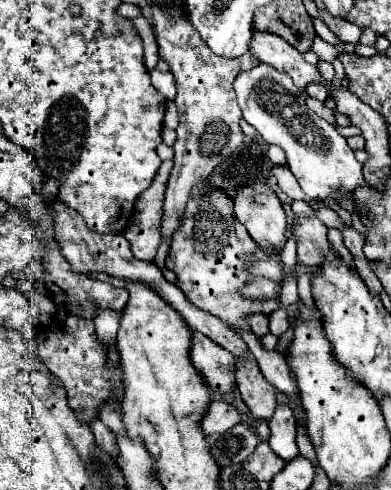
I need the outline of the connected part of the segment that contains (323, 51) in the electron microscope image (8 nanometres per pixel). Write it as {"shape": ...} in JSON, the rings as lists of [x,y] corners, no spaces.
{"shape":[[[315,36],[315,38],[313,38],[313,44],[311,44],[311,50],[319,56],[319,60],[327,60],[327,62],[331,62],[331,60],[335,60],[339,54],[343,54],[343,52],[354,53],[356,46],[357,43],[346,43],[341,44],[341,46],[333,46],[333,44],[321,40],[319,36]]]}

